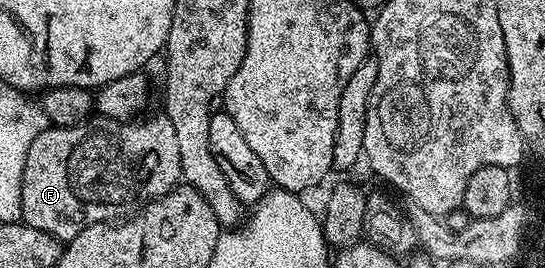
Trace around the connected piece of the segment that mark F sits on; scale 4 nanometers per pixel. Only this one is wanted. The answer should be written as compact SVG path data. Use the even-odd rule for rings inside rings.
M163 112L147 117L118 122L95 116L75 126L48 125L29 144L29 156L25 156L23 223L69 240L98 222L122 219L180 185L183 174L173 124Z

